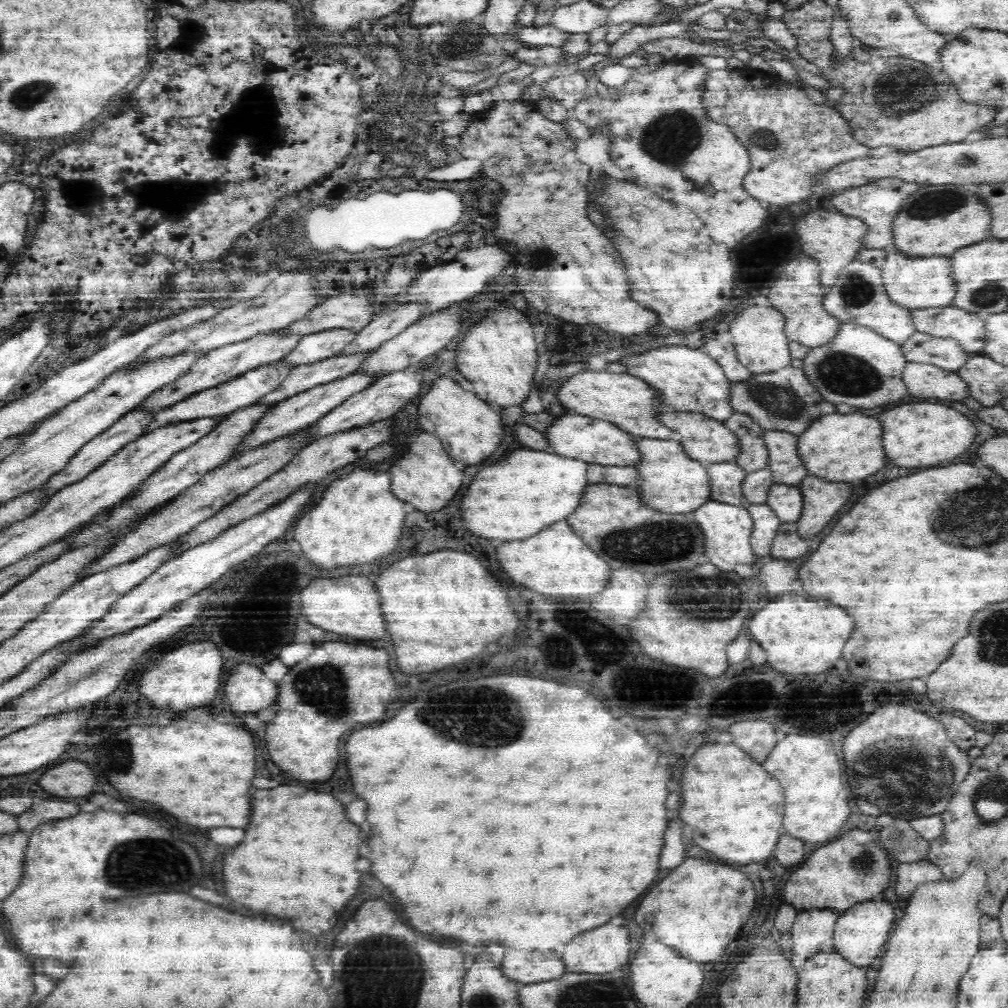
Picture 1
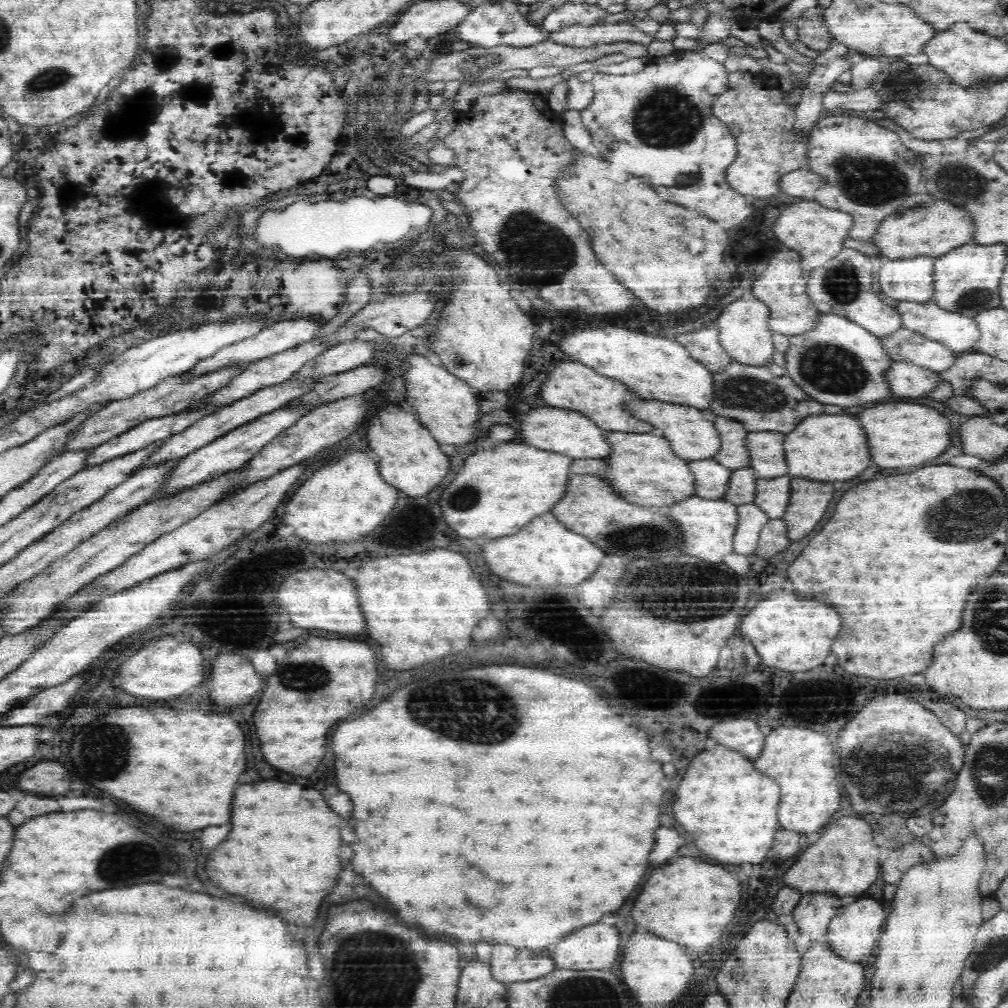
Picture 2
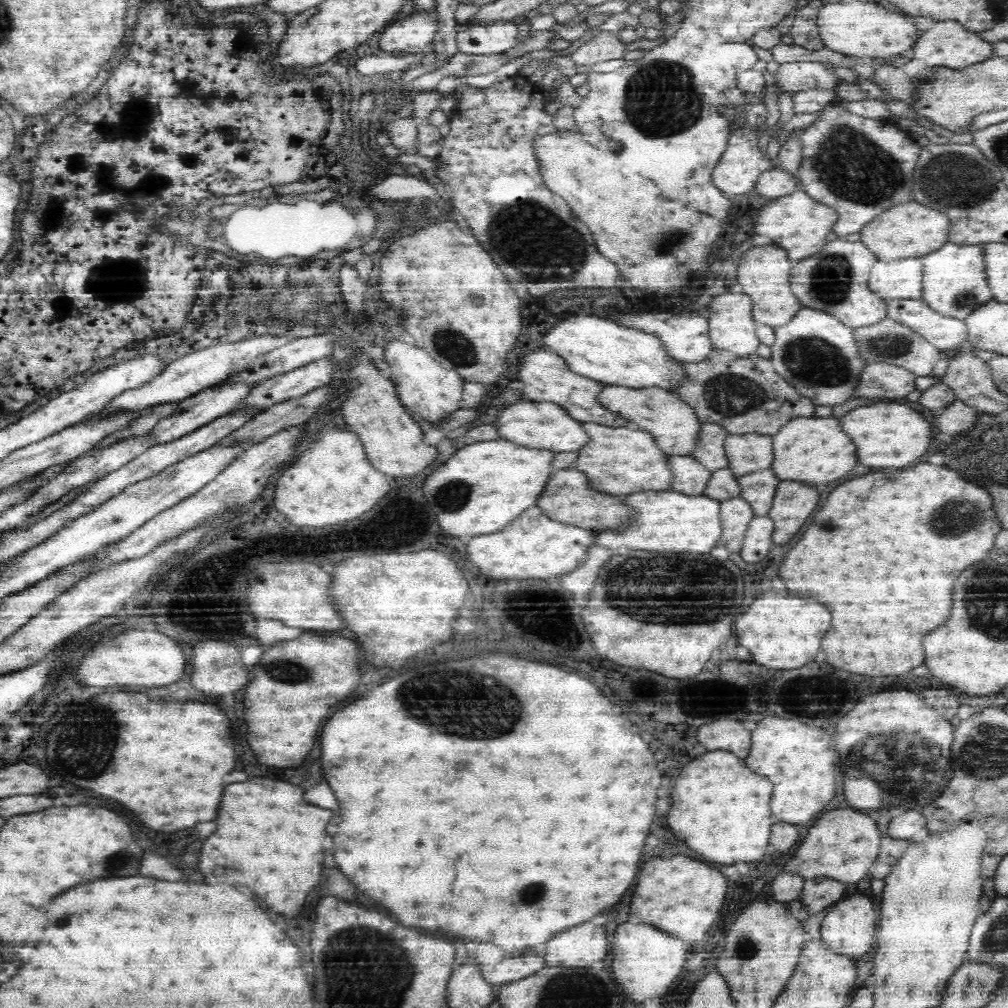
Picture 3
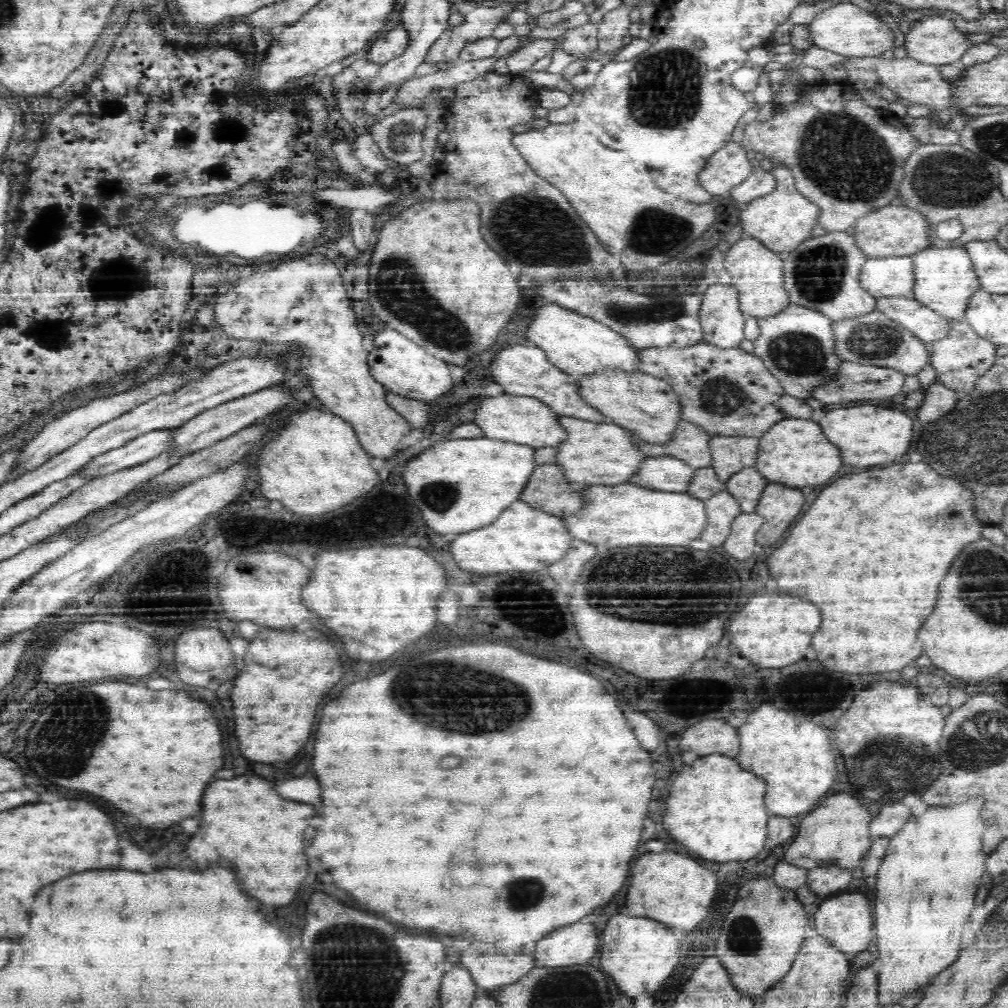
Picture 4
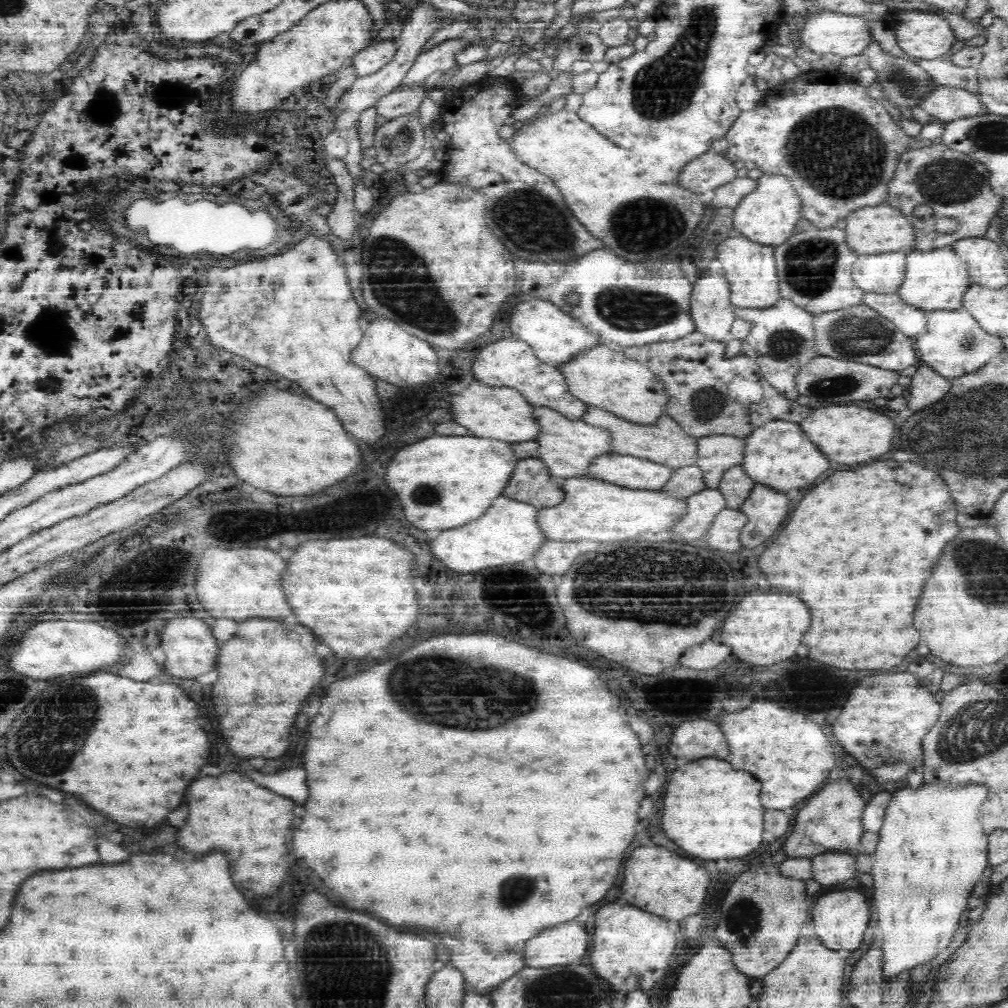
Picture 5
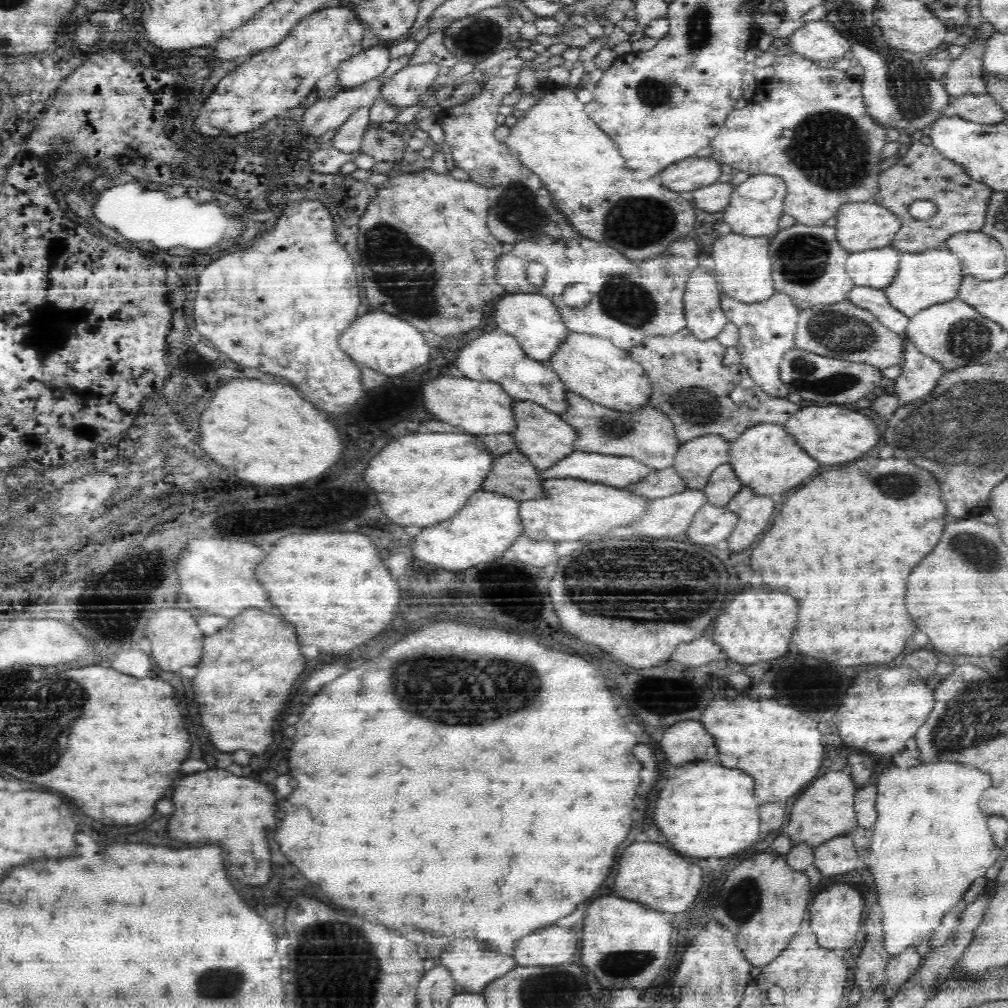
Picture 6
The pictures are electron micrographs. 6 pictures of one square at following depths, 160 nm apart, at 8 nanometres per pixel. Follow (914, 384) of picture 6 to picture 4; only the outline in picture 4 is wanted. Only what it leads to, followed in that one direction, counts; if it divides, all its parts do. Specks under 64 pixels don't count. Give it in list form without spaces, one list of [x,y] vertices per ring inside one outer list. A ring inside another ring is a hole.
[[[938,379],[928,386],[921,387],[920,391],[922,391],[922,402],[918,406],[916,418],[922,422],[932,422],[942,414],[946,414],[948,410],[952,410],[960,393],[953,388],[948,388]]]

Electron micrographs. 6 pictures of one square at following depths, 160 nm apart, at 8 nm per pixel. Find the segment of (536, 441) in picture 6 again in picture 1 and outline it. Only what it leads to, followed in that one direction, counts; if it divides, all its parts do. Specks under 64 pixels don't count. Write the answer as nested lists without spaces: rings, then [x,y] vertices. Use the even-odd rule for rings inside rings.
[[[632,438],[632,441],[636,441],[636,449],[640,451],[640,462],[634,464],[638,469],[638,480],[632,488],[640,493],[642,503],[648,508],[682,514],[696,510],[698,504],[710,499],[705,464],[688,457],[678,440]]]

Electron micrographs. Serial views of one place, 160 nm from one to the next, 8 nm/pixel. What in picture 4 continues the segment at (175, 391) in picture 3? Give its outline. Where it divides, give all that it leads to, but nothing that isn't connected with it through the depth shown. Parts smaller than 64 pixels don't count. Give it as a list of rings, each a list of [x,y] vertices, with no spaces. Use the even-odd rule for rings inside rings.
[[[192,373],[191,375],[179,377],[158,377],[155,378],[151,383],[144,385],[143,387],[138,387],[130,392],[125,392],[122,394],[114,395],[113,397],[104,397],[103,399],[96,399],[92,402],[88,402],[83,407],[72,408],[72,411],[65,413],[61,417],[54,419],[51,423],[48,423],[39,433],[34,436],[26,445],[16,449],[16,458],[14,458],[14,466],[10,468],[10,472],[6,474],[6,478],[2,480],[3,483],[9,483],[21,476],[24,476],[27,472],[32,472],[36,470],[38,466],[42,466],[44,462],[50,460],[52,456],[58,454],[61,450],[68,446],[72,446],[78,443],[82,438],[85,438],[96,426],[116,418],[129,410],[132,410],[135,406],[158,396],[159,394],[166,394],[166,392],[172,392],[177,388],[182,387],[182,384],[186,385],[188,380],[198,380],[200,378],[200,373]]]

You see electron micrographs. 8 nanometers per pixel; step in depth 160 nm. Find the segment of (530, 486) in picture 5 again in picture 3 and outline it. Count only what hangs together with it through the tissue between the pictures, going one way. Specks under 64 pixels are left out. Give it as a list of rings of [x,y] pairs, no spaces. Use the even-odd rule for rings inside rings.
[[[574,468],[553,469],[548,474],[548,479],[544,482],[535,505],[548,518],[564,524],[582,526],[589,530],[622,526],[622,522],[626,522],[632,516],[632,509],[622,505],[616,497],[590,489],[584,480],[584,475]]]

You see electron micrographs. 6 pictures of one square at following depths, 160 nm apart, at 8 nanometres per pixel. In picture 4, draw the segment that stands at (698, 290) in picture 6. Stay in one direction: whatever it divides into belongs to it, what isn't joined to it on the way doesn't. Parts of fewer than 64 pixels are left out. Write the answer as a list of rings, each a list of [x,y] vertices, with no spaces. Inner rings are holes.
[[[710,284],[701,298],[698,319],[702,338],[720,348],[738,347],[744,339],[744,320],[736,289],[731,284]]]

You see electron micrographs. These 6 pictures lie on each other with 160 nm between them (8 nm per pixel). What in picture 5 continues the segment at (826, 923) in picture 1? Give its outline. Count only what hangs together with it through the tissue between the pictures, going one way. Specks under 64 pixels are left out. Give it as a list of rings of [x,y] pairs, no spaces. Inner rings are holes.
[[[828,850],[811,857],[813,862],[813,878],[822,887],[842,883],[856,876],[856,856],[853,851]]]

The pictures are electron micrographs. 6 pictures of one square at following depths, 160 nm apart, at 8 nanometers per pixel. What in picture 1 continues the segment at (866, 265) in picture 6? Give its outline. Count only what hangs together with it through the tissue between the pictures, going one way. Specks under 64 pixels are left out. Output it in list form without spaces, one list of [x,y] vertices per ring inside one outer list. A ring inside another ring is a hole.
[[[888,249],[880,272],[881,284],[896,305],[904,306],[909,310],[953,306],[957,292],[956,283],[952,281],[952,273],[948,273],[948,257],[936,255],[911,257],[900,251]]]

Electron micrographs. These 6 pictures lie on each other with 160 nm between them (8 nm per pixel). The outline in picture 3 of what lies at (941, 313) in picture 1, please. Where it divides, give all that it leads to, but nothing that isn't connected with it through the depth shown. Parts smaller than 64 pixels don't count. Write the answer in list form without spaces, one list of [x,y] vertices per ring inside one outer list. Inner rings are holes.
[[[922,298],[894,299],[886,302],[886,313],[892,321],[916,332],[943,352],[967,338],[964,321],[940,316],[931,310]]]

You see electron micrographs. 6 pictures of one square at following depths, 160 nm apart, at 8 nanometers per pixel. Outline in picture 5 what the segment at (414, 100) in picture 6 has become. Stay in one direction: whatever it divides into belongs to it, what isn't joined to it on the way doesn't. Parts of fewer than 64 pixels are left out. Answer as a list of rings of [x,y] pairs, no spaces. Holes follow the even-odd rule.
[[[453,39],[444,41],[425,53],[418,55],[414,59],[412,66],[408,68],[406,76],[400,80],[398,87],[431,83],[434,76],[450,69],[455,64],[454,54],[462,48],[464,48],[464,45],[458,39]]]

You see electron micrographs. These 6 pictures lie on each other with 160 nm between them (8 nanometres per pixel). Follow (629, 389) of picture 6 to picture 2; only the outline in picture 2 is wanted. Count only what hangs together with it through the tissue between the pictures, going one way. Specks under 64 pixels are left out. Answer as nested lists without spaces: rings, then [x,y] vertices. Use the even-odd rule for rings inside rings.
[[[630,396],[620,405],[632,417],[652,426],[659,436],[668,441],[672,452],[682,460],[710,459],[710,456],[720,446],[720,437],[718,437],[716,429],[714,429],[712,418],[709,418],[708,415],[693,406],[678,402],[666,402],[659,398],[646,399],[638,396]]]

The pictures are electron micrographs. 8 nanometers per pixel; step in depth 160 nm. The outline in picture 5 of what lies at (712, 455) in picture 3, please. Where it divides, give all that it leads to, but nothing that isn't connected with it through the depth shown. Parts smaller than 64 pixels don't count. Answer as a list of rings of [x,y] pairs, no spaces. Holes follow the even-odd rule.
[[[586,403],[584,407],[586,410],[580,416],[580,421],[588,424],[588,426],[605,430],[609,435],[608,447],[612,453],[648,459],[650,462],[671,469],[694,465],[696,462],[696,439],[687,436],[680,425],[666,413],[662,414],[660,418],[656,418],[656,422],[652,422],[652,424],[640,424],[627,418],[620,418],[613,412],[599,406]]]

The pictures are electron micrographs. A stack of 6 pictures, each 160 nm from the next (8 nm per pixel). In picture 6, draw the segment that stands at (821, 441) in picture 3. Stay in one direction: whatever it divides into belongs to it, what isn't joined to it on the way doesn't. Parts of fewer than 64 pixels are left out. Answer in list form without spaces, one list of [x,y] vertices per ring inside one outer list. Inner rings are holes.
[[[768,423],[747,428],[740,437],[728,441],[728,464],[736,473],[741,486],[765,497],[785,492],[804,479],[812,478],[814,470],[820,466],[798,445],[794,445],[782,425]]]

